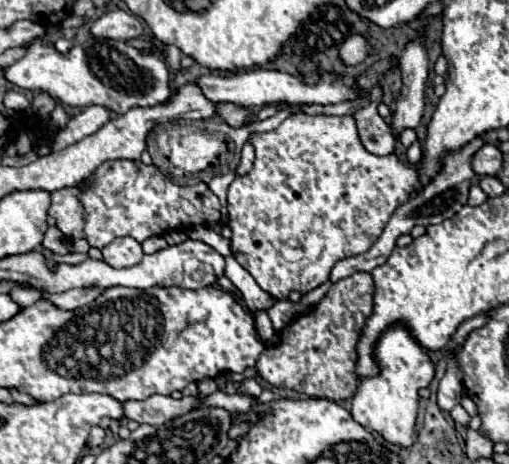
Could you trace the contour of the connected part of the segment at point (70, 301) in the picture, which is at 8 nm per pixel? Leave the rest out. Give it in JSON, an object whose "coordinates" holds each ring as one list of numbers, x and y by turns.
{"coordinates":[[88,286,88,288,72,288,62,294,44,294,44,298,52,300,52,304,56,304,58,308,76,310,76,308,82,308,82,306,90,304,92,300,96,300,102,292,104,290,98,286]]}

